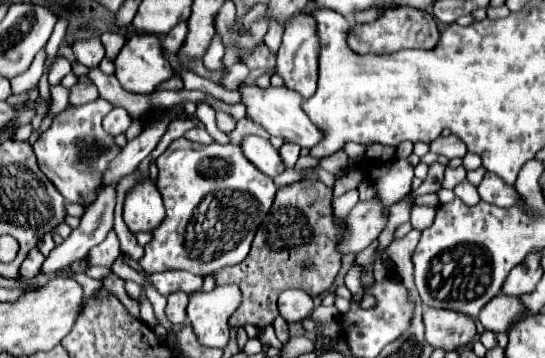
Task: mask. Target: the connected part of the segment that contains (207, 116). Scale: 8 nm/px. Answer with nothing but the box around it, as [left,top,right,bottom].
[196,104,230,144]

